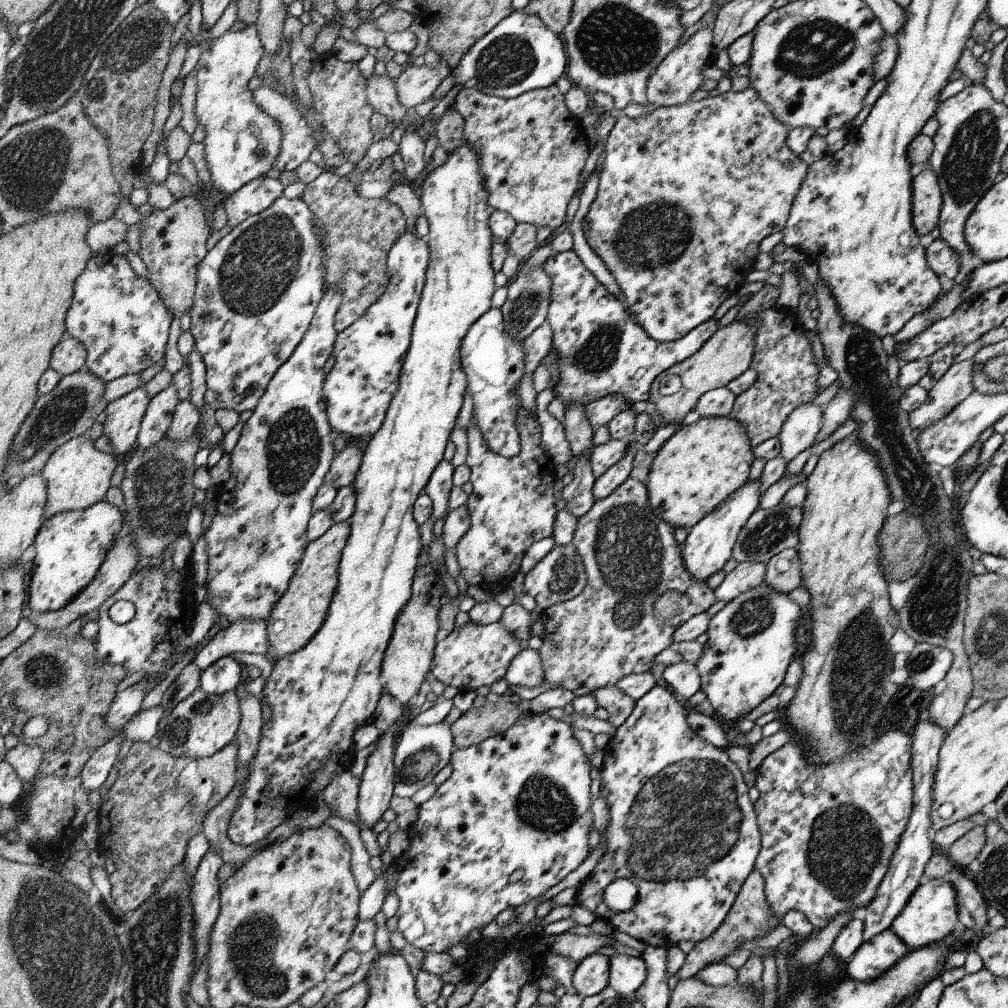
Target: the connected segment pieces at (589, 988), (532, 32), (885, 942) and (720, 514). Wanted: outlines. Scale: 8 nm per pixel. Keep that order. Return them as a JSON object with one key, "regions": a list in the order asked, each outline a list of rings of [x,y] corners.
{"regions":[[[[587,955],[578,962],[572,979],[573,990],[581,995],[596,996],[609,986],[609,958],[605,955]]],[[[524,9],[512,12],[487,35],[478,39],[457,67],[451,70],[450,75],[454,76],[454,86],[460,86],[462,89],[475,88],[488,96],[513,99],[524,92],[554,85],[560,76],[568,73],[568,51],[566,44],[560,42],[558,34],[548,26],[544,26],[544,23],[545,21],[537,14],[527,13]]],[[[890,928],[884,932],[879,932],[869,941],[863,943],[856,949],[856,952],[847,961],[846,975],[860,982],[868,982],[884,975],[886,971],[896,966],[902,958],[906,956],[906,946],[902,944],[902,939]]],[[[759,480],[754,483],[747,482],[689,530],[681,552],[684,556],[685,567],[697,581],[706,582],[712,574],[720,572],[724,564],[733,558],[733,548],[737,543],[738,533],[751,514],[759,508],[761,496]]]]}

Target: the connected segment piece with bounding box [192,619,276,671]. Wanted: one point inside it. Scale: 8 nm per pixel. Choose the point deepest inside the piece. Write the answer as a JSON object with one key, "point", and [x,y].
{"point":[246,635]}

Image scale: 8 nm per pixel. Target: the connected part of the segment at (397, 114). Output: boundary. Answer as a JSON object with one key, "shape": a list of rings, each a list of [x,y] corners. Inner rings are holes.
{"shape":[[[373,74],[368,80],[368,99],[374,110],[386,116],[387,122],[392,124],[394,129],[400,126],[408,109],[399,101],[393,79]]]}

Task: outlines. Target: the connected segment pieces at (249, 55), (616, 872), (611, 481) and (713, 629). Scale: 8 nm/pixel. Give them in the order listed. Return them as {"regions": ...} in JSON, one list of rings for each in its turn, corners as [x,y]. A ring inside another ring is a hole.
{"regions":[[[[252,23],[243,30],[227,32],[217,39],[210,39],[208,31],[201,31],[201,55],[196,67],[196,107],[198,125],[205,128],[205,158],[211,174],[212,186],[220,192],[233,193],[247,182],[262,177],[264,173],[274,167],[277,156],[282,148],[281,126],[269,114],[262,110],[254,98],[254,92],[248,89],[248,82],[256,74],[256,69],[262,55],[265,53],[264,42],[260,37],[260,30]]],[[[661,683],[654,685],[642,698],[639,698],[626,719],[611,736],[608,745],[604,749],[603,763],[600,767],[601,780],[598,786],[601,795],[606,799],[610,818],[604,831],[606,851],[602,858],[588,875],[585,881],[578,886],[577,904],[594,911],[600,919],[607,920],[615,930],[619,930],[642,940],[646,945],[654,945],[669,949],[680,940],[692,940],[699,943],[708,938],[717,930],[725,920],[725,916],[732,910],[733,904],[745,882],[754,870],[754,860],[757,860],[758,852],[761,852],[761,832],[758,832],[757,811],[748,798],[748,786],[742,780],[742,772],[738,770],[736,763],[732,762],[722,750],[712,743],[699,737],[691,730],[687,721],[687,710]],[[619,877],[634,881],[639,888],[638,902],[632,910],[626,912],[614,912],[604,902],[604,891]]],[[[635,441],[629,442],[626,456],[613,464],[601,477],[595,479],[592,487],[592,494],[596,501],[610,496],[628,477],[632,470],[632,461],[639,446]]],[[[762,584],[733,598],[710,619],[708,640],[695,665],[716,719],[734,722],[746,718],[782,684],[786,668],[796,656],[794,634],[800,622],[800,606],[787,595]]]]}

